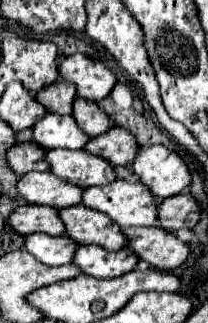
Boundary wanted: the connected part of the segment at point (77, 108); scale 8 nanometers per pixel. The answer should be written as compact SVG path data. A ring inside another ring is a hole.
M76 99L74 101L74 111L72 117L76 119L78 127L82 127L82 131L88 137L96 137L104 131L110 129L110 119L108 115L94 103L94 101L86 101L86 99Z

